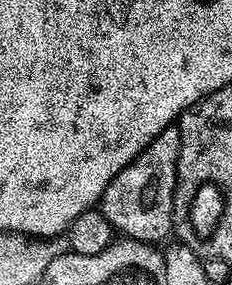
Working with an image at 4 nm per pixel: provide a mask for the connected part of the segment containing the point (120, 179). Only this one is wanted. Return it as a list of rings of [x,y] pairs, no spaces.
[[[178,127],[161,130],[159,137],[136,160],[129,162],[129,166],[125,166],[125,170],[121,170],[109,186],[105,186],[101,211],[120,237],[155,246],[160,243],[158,240],[172,235],[173,198],[180,154],[181,134]]]

